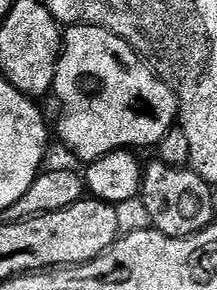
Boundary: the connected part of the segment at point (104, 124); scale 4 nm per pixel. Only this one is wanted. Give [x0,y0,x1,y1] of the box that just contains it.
[54,25,178,165]

